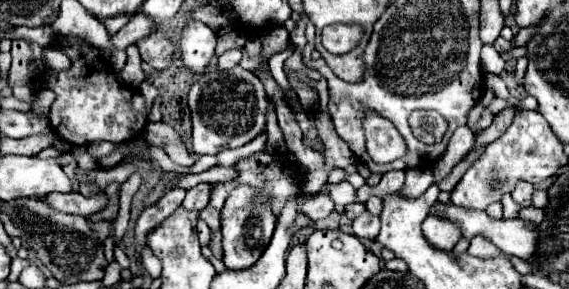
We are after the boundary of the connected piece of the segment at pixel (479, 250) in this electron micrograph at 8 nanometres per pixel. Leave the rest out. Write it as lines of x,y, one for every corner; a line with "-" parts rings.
476,237
474,241
470,241
470,247
468,247
468,253
478,257
478,259
494,259
498,255
502,255
494,245
490,245
484,237

